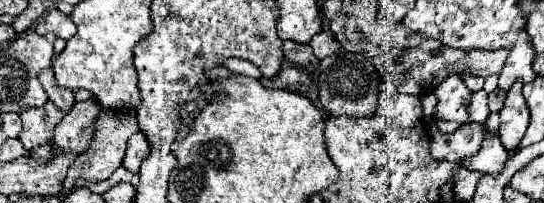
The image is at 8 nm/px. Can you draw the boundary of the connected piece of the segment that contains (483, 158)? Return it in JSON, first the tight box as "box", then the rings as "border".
{"box":[462,131,508,173],"border":[[[486,131],[484,133],[484,141],[480,145],[480,151],[472,157],[462,159],[462,167],[466,167],[468,171],[480,171],[480,173],[494,173],[500,171],[506,163],[508,155],[506,149],[498,137],[498,133],[494,131]]]}

